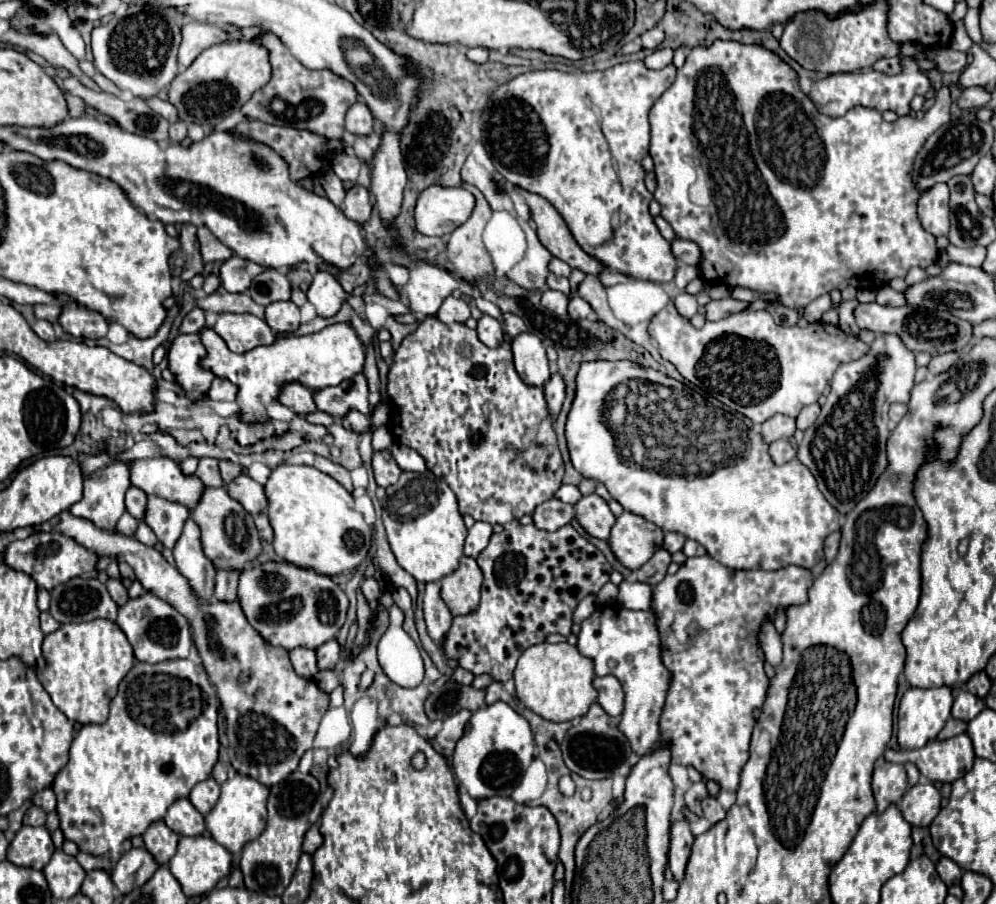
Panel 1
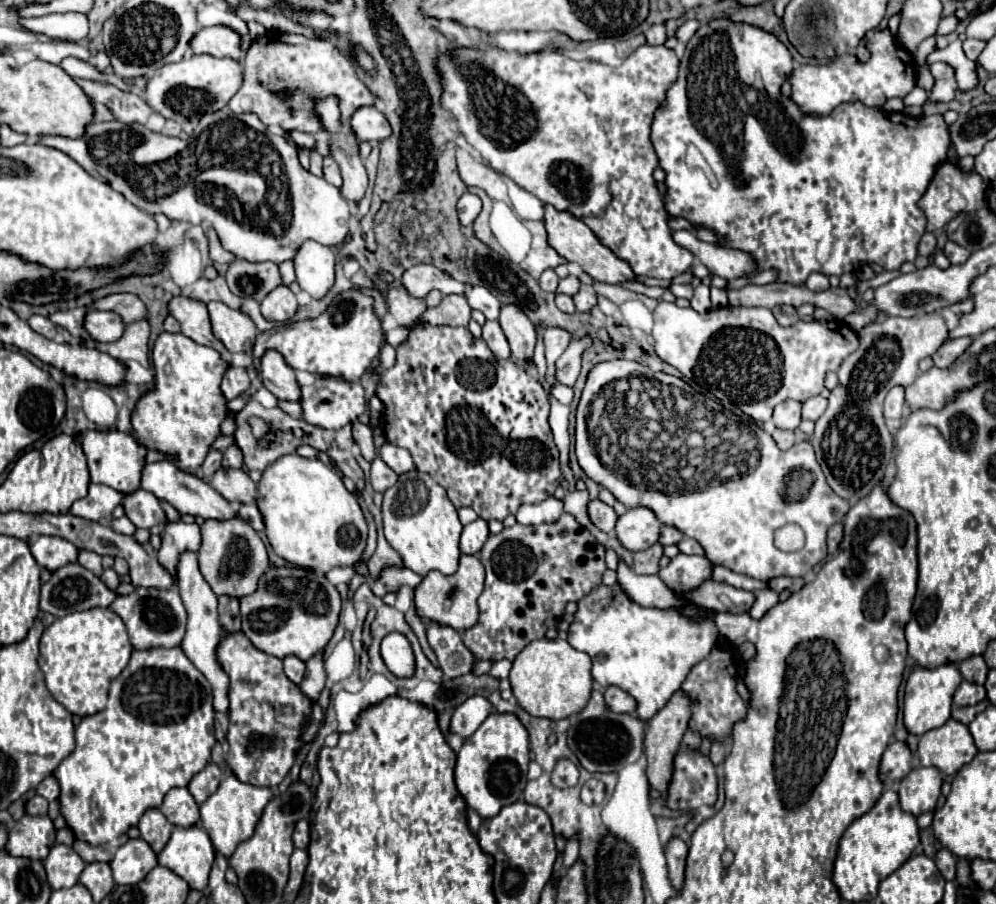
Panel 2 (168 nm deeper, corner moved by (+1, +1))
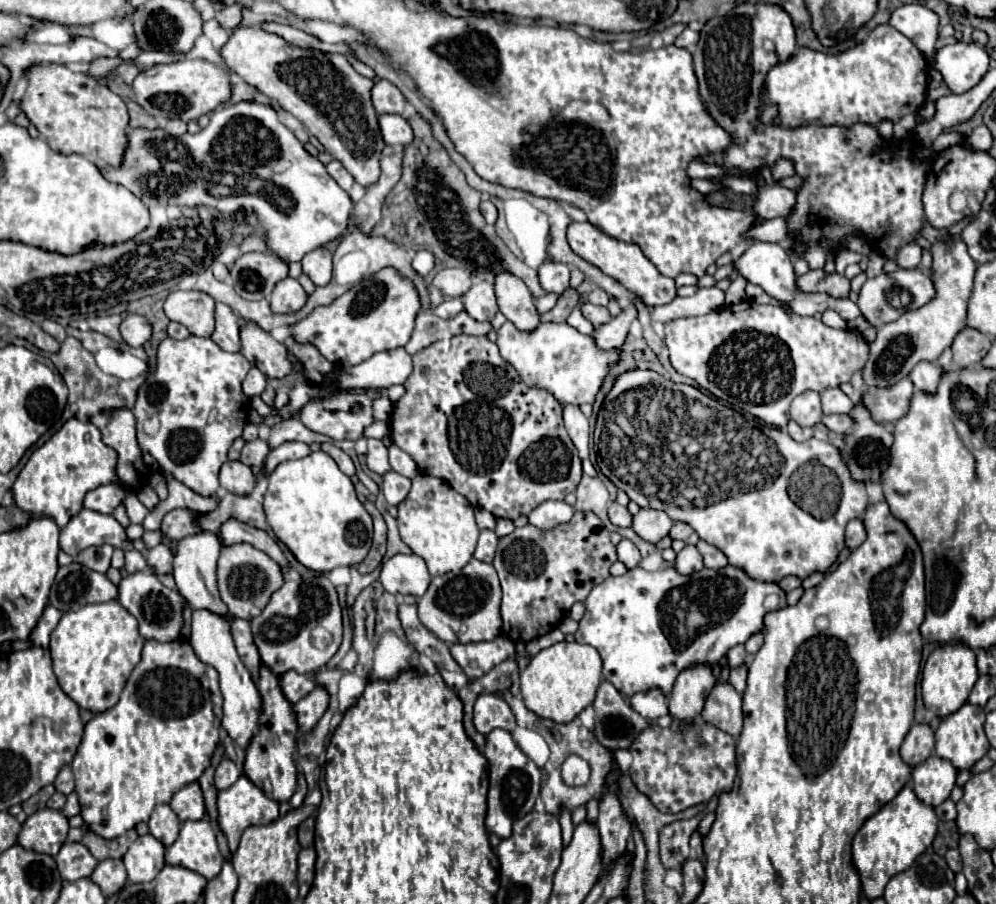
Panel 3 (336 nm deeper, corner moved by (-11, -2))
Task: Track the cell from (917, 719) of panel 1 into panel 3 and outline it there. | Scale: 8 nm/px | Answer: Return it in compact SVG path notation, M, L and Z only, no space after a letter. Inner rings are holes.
M952 644L952 646L938 646L926 660L926 666L922 670L922 700L928 710L934 710L940 718L956 712L962 704L966 704L968 694L978 680L978 668L976 668L976 656L974 652L964 644Z

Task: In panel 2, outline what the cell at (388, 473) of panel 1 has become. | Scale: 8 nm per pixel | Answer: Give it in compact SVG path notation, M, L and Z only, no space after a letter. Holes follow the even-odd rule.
M376 457L376 459L372 461L372 471L370 471L370 483L372 483L374 491L384 493L384 491L390 489L396 481L398 481L398 475L396 475L380 457Z

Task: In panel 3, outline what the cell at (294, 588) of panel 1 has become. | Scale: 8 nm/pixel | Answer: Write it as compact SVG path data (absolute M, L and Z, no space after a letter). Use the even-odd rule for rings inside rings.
M326 574L314 576L312 580L286 580L284 586L272 594L262 614L252 620L252 634L262 662L270 666L274 674L280 676L288 670L314 674L326 666L342 642L342 608L338 604L336 586ZM316 624L332 632L332 642L324 650L316 650L310 642L310 632Z

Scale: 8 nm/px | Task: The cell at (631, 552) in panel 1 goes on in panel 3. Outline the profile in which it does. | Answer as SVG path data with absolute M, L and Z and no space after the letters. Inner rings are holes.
M642 508L636 516L634 516L634 532L650 542L650 544L658 544L664 536L668 536L670 528L672 528L672 520L668 518L666 512L662 510L652 510L652 508Z

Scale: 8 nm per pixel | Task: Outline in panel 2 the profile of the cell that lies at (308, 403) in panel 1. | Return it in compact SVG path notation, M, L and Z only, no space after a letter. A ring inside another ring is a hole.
M268 349L258 365L258 377L264 383L268 391L272 391L282 401L298 401L300 399L300 387L294 375L294 369L288 367L284 357Z

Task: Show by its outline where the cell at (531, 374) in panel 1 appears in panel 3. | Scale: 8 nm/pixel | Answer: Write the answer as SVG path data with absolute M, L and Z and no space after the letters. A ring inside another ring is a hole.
M500 272L496 276L496 298L498 298L500 312L518 330L530 332L530 330L538 328L540 314L536 310L534 296L530 294L530 290L526 288L526 284L520 278L516 278L508 272Z

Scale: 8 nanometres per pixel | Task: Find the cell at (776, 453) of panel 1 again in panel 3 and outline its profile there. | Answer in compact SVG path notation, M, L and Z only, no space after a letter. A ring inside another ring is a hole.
M788 422L788 434L796 440L796 442L804 442L804 440L808 440L808 438L812 438L814 436L814 430L812 428L802 428L802 426L798 426L796 422Z

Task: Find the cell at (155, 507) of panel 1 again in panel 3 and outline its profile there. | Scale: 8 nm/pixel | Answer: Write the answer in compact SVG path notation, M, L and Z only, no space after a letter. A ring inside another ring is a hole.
M198 532L198 534L190 534L190 536L182 538L176 546L172 576L176 580L178 592L188 600L190 608L208 608L216 614L228 616L228 608L220 600L218 588L216 588L216 560L218 560L220 548L222 546L220 546L216 534L212 534L212 532Z

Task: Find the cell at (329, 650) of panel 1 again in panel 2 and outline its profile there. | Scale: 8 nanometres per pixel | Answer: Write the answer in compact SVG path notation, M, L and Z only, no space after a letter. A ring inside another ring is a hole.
M318 653L306 663L304 681L298 687L310 701L318 701L324 685L326 685L326 673L324 673L324 665L322 665L322 653Z

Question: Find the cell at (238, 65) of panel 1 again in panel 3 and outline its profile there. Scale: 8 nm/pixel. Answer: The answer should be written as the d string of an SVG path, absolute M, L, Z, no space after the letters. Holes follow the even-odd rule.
M182 58L172 64L152 66L136 76L132 88L134 88L136 102L146 110L146 114L164 116L164 118L180 118L184 122L198 120L200 116L228 104L232 96L230 72L226 72L222 66L216 66L200 58L196 60Z

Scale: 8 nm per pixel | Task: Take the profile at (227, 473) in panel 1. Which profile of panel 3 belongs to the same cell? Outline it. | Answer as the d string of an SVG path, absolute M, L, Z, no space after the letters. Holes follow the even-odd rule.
M256 438L256 440L244 444L244 448L242 448L242 456L240 456L240 462L246 464L246 466L258 466L258 468L262 468L264 462L266 462L268 452L270 452L270 448L268 448L266 440Z

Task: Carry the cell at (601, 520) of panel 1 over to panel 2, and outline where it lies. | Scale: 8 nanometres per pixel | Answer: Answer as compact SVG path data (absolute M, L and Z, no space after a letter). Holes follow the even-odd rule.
M594 499L594 501L590 501L588 513L590 513L592 523L594 523L600 531L614 533L614 525L616 525L618 515L616 515L616 511L614 511L612 507L608 507L606 503L602 503L600 499Z

